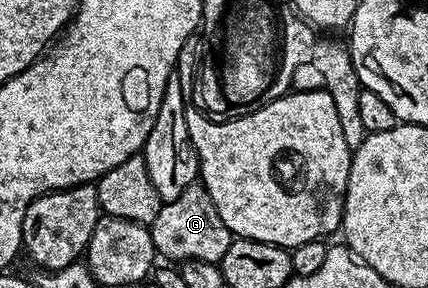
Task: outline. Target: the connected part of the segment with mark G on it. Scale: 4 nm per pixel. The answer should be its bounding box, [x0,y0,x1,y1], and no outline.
[150,182,233,264]

